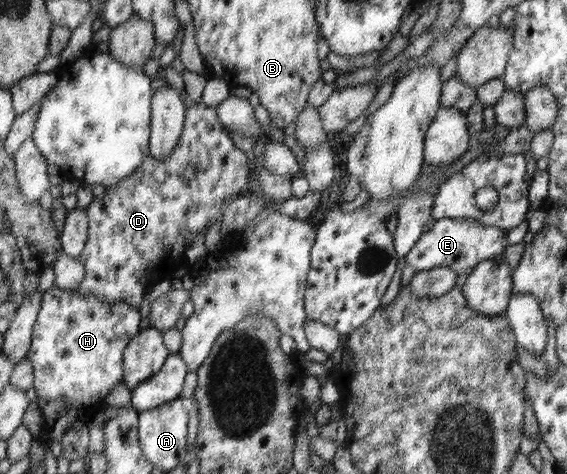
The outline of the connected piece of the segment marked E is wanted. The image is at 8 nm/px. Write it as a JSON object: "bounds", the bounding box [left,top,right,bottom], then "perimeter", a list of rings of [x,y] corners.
{"bounds":[404,218,507,276],"perimeter":[[[443,218],[434,220],[433,227],[423,232],[404,260],[415,273],[449,267],[457,276],[469,276],[479,263],[501,257],[505,247],[507,247],[507,233],[499,226],[481,224],[475,218]]]}

